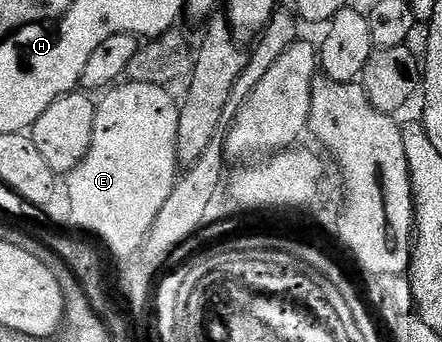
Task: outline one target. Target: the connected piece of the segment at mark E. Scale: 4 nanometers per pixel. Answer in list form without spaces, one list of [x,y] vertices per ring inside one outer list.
[[[121,82],[116,86],[110,87],[104,93],[102,100],[96,101],[97,113],[95,114],[95,134],[91,134],[91,150],[87,150],[87,154],[83,158],[83,162],[79,162],[79,166],[75,166],[73,172],[68,173],[67,180],[69,185],[64,185],[63,192],[69,195],[69,216],[82,228],[90,237],[98,236],[111,251],[117,256],[136,257],[141,251],[145,239],[149,237],[151,226],[155,222],[155,218],[159,218],[159,210],[163,210],[167,198],[171,198],[171,190],[177,184],[179,175],[179,165],[177,162],[177,139],[179,138],[179,107],[178,97],[173,97],[170,89],[166,86],[151,86],[143,82]]]

